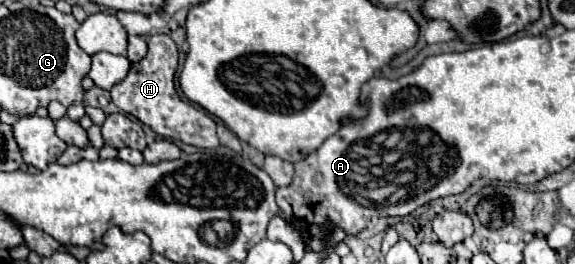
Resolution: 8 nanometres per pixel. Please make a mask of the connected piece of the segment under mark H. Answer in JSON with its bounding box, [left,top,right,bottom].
[111,35,219,149]

